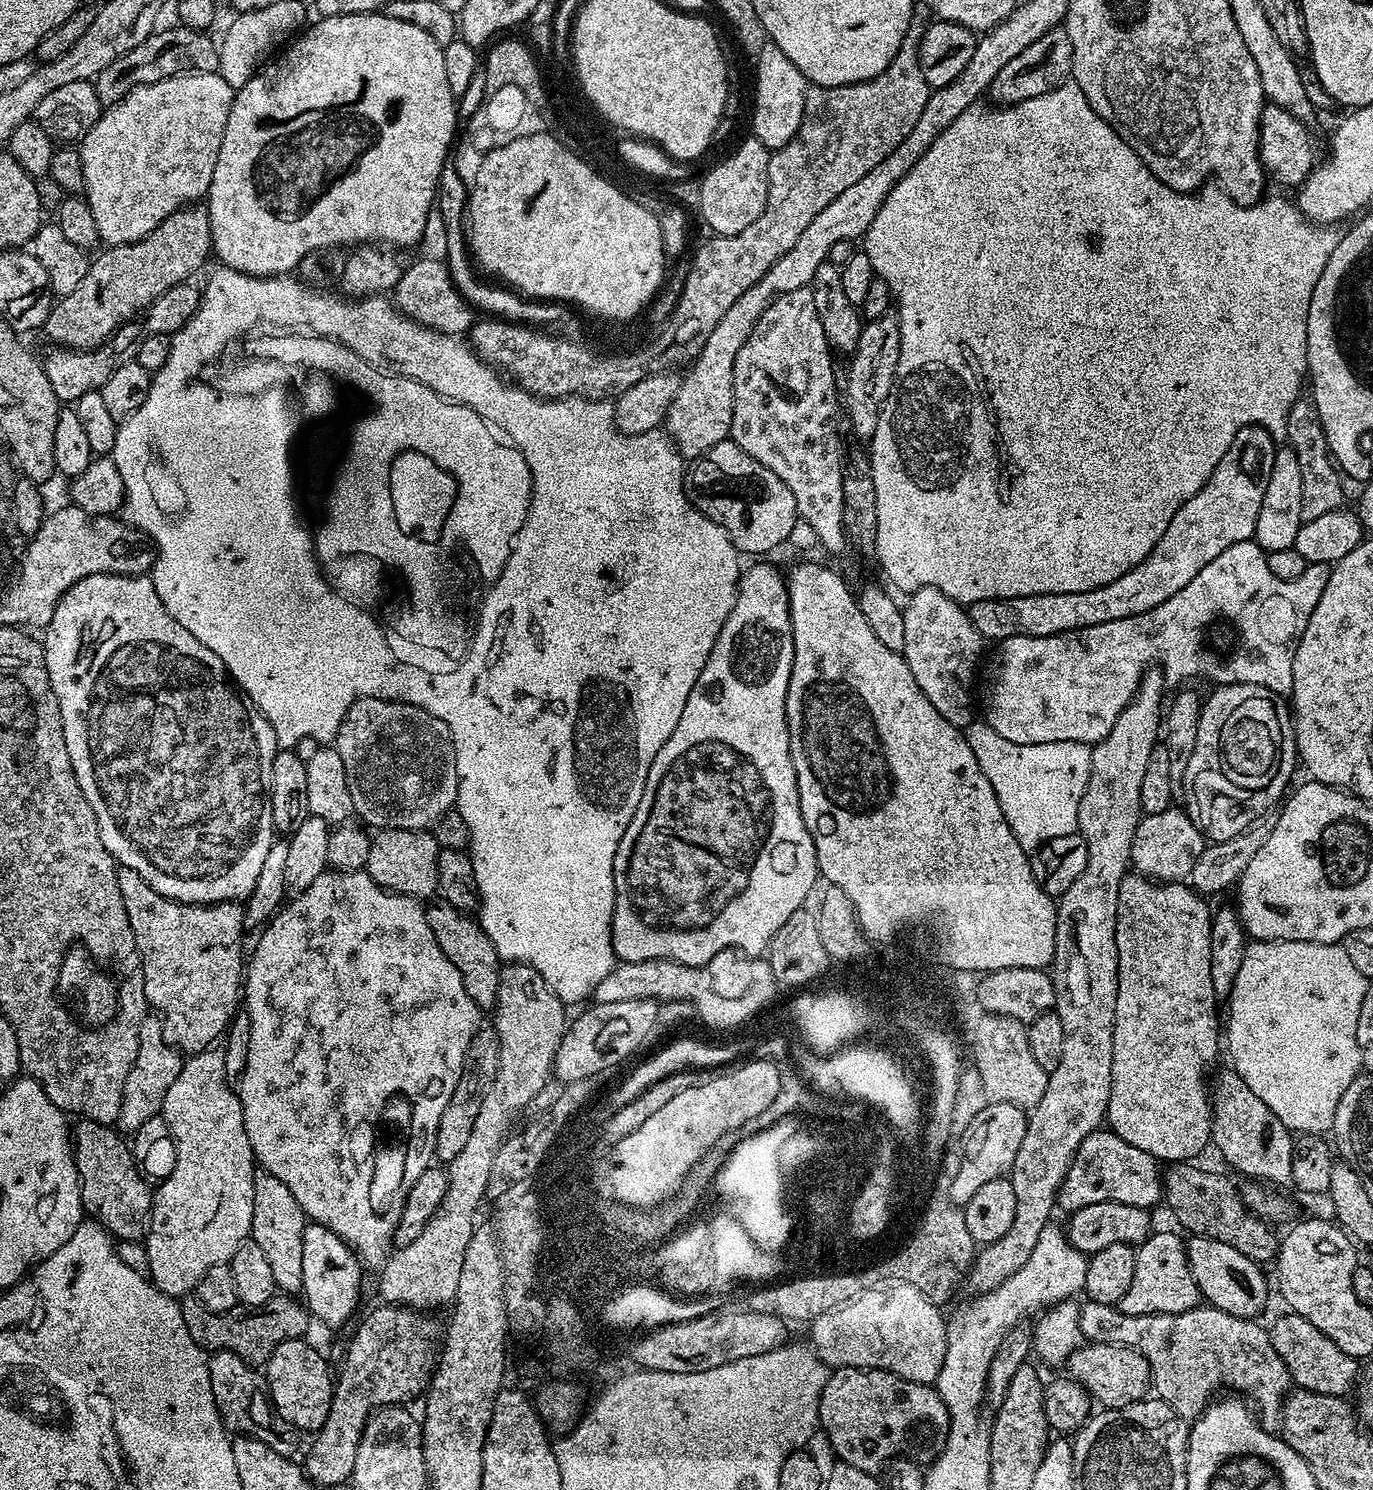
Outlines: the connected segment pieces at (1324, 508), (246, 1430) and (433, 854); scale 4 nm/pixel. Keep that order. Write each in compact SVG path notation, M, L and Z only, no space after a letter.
M1300 398L1292 405L1286 421L1286 440L1292 451L1296 453L1296 461L1300 467L1301 521L1319 518L1322 514L1330 514L1330 510L1345 507L1345 481L1329 453L1328 444L1324 441L1320 415L1316 412L1315 403L1311 399Z
M229 1352L211 1353L208 1369L210 1370L210 1390L214 1390L214 1402L218 1406L218 1414L222 1418L229 1433L249 1436L267 1444L270 1450L291 1457L292 1447L298 1439L297 1433L289 1428L276 1415L272 1406L272 1397L268 1395L265 1377L260 1376L253 1365L248 1364L238 1354Z
M386 828L372 836L366 871L389 892L403 892L406 896L425 898L437 891L436 871L441 845L428 830L415 828Z

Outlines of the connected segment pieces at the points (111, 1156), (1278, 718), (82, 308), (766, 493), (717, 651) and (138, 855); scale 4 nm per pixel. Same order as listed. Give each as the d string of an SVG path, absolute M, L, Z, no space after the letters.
M81 1119L74 1128L74 1155L80 1175L80 1193L85 1213L91 1214L106 1231L120 1242L140 1242L147 1237L152 1222L153 1189L142 1175L141 1165L127 1143L123 1144L121 1133L115 1127Z
M1225 684L1215 687L1212 692L1203 701L1198 722L1198 742L1194 742L1194 754L1190 754L1187 765L1190 766L1190 790L1248 796L1248 816L1252 821L1259 820L1285 799L1292 771L1298 768L1294 717L1285 697L1279 696L1274 690L1266 690L1266 686Z
M197 202L189 204L187 208L179 208L174 214L170 214L170 218L166 218L161 222L157 228L148 235L145 240L136 240L132 244L113 244L103 249L105 252L101 254L97 260L93 259L86 270L86 278L82 278L82 283L78 285L78 290L73 290L70 294L59 297L52 305L52 312L48 315L48 320L44 323L42 329L43 335L46 334L53 340L53 345L65 348L67 350L91 350L99 348L100 345L105 344L112 339L114 333L121 331L125 326L127 320L132 320L141 315L149 306L154 303L162 294L166 294L166 290L170 290L174 286L191 281L192 275L207 262L208 256L210 260L210 253L212 252L212 235L210 234L210 218L208 217L208 209L203 203Z
M730 438L718 442L718 446L687 465L684 493L703 516L727 532L741 553L756 556L752 558L763 557L760 556L763 552L772 552L780 543L783 545L798 519L790 486L774 470L766 470L762 462L750 458Z
M756 562L753 563L756 564L753 568L745 567L743 569L736 585L736 602L732 605L730 614L714 642L714 650L710 650L710 658L706 662L702 674L698 674L698 682L694 682L694 690L690 690L690 698L686 698L686 706L682 709L682 718L678 718L678 726L674 726L674 734L670 734L666 746L662 746L662 750L658 750L658 754L650 766L650 774L646 778L646 790L642 794L642 802L638 802L638 810L634 810L634 818L626 826L626 834L622 834L622 842L618 842L618 850L614 854L616 905L612 915L612 949L616 951L617 957L625 964L637 964L643 960L674 960L677 964L685 964L691 968L701 968L702 965L709 964L719 952L727 952L729 950L735 950L737 953L753 958L759 957L759 952L760 955L767 953L768 943L772 941L774 934L778 934L778 930L786 922L786 918L790 918L790 914L801 911L807 905L804 903L807 902L808 895L811 894L816 880L818 881L814 842L802 822L802 810L798 802L798 782L794 774L794 762L790 758L790 738L788 737L788 723L786 722L786 698L788 697L788 687L790 686L790 670L794 666L792 619L788 613L788 585L782 572L780 576L779 570L774 565L760 563L764 562Z
M99 572L79 580L58 602L54 618L43 633L42 643L50 686L58 698L62 714L66 750L70 754L78 786L98 818L102 842L113 860L117 865L138 870L138 874L142 874L142 878L146 878L148 885L158 890L158 894L177 900L180 904L247 901L255 883L258 882L262 862L266 860L266 854L274 843L268 779L270 766L274 766L278 745L270 722L256 705L239 691L232 692L229 671L225 668L222 658L202 642L198 642L198 638L194 638L194 634L190 634L190 630L186 630L182 622L171 616L166 606L162 606L162 598L158 598L154 582L147 575L104 576Z

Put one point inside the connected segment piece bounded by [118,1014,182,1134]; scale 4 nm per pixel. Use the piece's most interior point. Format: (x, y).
(156, 1066)

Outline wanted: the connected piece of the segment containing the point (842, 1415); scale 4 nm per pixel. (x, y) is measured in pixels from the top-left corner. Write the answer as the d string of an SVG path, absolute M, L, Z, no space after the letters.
M841 1368L833 1371L829 1375L826 1386L820 1391L820 1419L818 1421L822 1432L828 1435L828 1440L832 1443L834 1451L840 1455L839 1459L843 1463L854 1466L863 1472L879 1473L879 1468L887 1460L892 1460L895 1456L909 1456L909 1461L920 1466L931 1465L932 1461L944 1451L944 1443L948 1441L948 1408L942 1402L942 1398L937 1394L935 1387L926 1384L916 1384L912 1380L903 1380L901 1376L896 1376L892 1372L881 1372L879 1370L861 1370L859 1368Z

